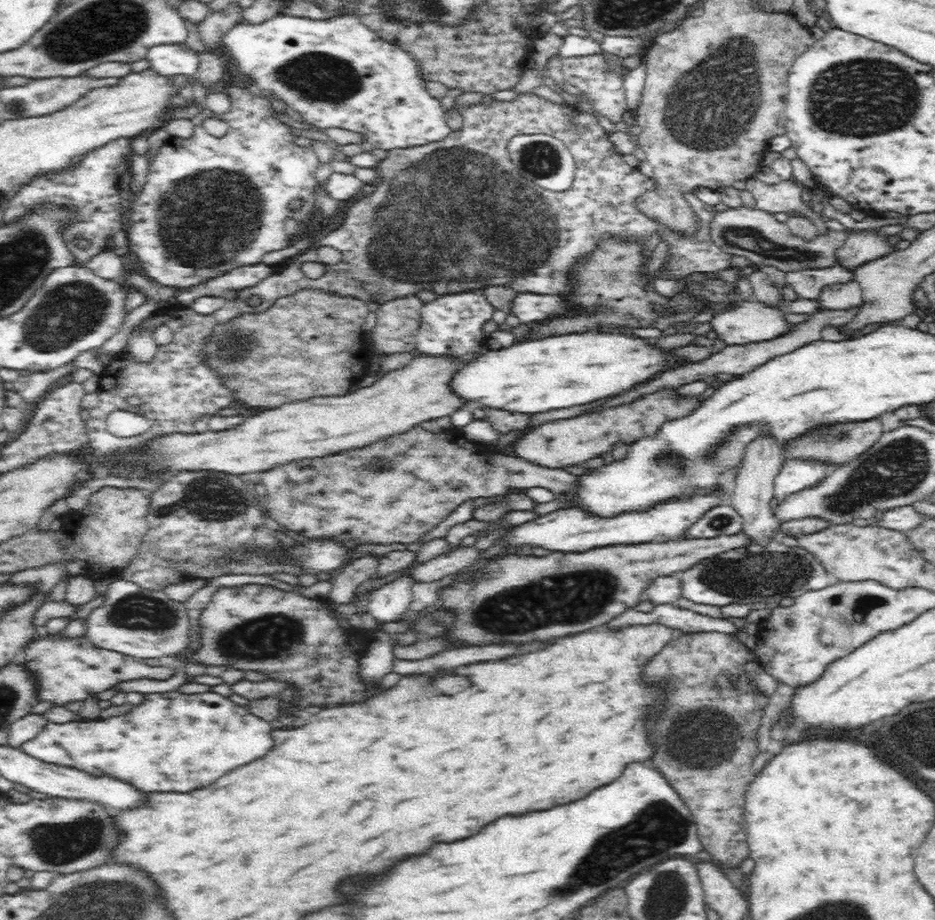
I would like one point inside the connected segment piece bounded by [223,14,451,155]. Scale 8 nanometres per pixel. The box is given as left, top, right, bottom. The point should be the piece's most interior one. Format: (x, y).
(336, 72)

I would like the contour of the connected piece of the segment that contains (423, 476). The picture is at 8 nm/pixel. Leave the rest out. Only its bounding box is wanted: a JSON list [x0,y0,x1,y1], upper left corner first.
[260,425,577,545]

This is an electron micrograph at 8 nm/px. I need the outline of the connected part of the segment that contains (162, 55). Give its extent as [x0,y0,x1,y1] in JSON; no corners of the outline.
[146,45,200,80]

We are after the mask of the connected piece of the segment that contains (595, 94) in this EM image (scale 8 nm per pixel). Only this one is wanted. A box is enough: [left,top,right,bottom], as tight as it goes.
[561,55,628,124]

